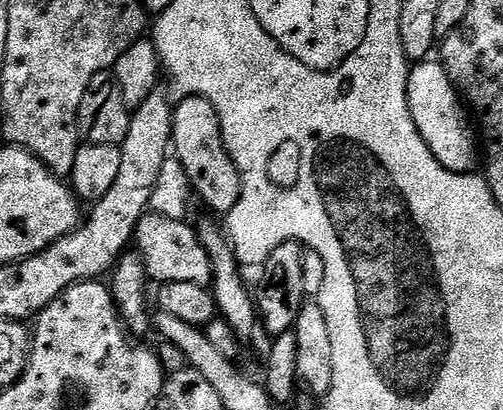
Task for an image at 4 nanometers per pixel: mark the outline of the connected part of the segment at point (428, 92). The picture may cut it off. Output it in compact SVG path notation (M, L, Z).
M435 59L412 64L407 75L407 98L413 123L417 123L417 131L421 139L425 139L429 151L433 151L437 163L441 163L441 167L445 167L450 173L472 172L476 168L474 166L476 130L461 100L460 92L449 79L443 64Z

